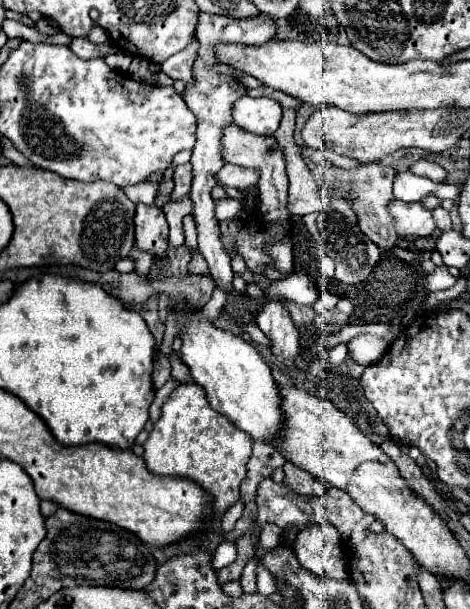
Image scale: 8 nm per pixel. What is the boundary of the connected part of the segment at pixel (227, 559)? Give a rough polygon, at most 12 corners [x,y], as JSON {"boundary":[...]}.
{"boundary":[[223,540],[213,564],[215,568],[229,566],[237,560],[235,542]]}

